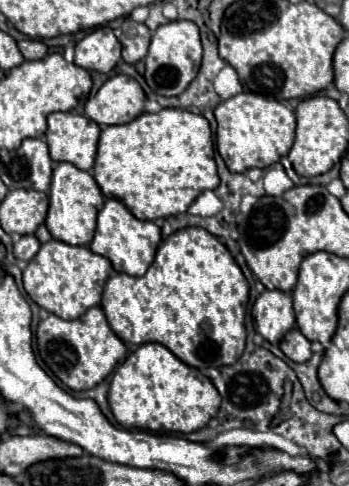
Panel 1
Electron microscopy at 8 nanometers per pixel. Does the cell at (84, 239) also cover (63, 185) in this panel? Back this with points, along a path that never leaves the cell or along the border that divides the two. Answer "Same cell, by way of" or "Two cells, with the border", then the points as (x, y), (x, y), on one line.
Same cell, by way of (68, 211)

